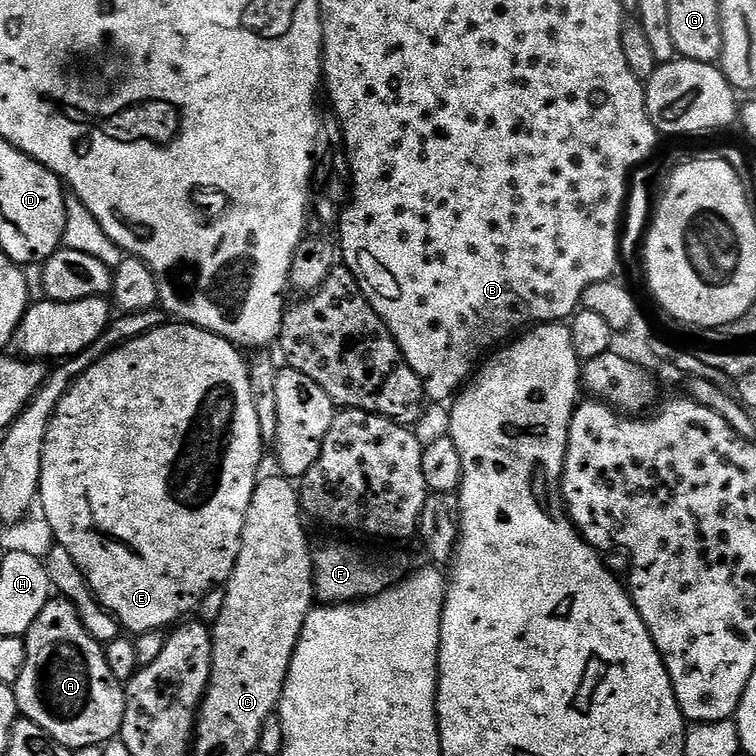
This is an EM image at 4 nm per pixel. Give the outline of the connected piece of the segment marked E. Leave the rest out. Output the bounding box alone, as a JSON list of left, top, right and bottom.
[38,322,266,629]

